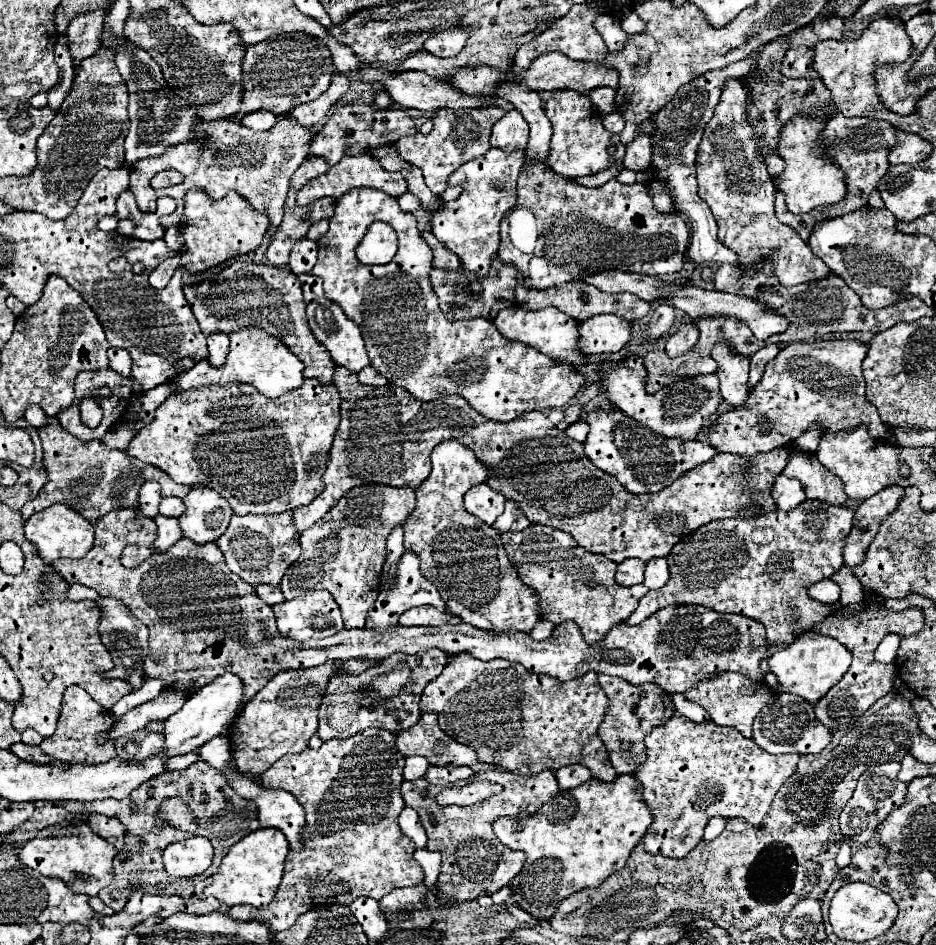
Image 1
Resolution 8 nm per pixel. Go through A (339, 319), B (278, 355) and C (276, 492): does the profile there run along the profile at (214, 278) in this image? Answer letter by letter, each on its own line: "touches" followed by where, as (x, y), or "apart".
A: touches (308, 322)
B: touches (276, 339)
C: touches (317, 379)

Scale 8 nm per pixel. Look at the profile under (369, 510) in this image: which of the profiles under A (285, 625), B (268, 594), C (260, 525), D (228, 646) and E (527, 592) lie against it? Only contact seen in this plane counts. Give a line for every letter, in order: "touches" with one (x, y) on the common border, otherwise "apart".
A: touches (330, 595)
B: touches (282, 592)
C: touches (294, 560)
D: touches (354, 627)
E: touches (414, 506)

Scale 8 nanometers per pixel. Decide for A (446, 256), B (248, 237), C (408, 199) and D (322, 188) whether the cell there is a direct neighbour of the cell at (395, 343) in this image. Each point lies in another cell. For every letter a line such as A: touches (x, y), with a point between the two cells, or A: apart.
A: touches (430, 247)
B: apart
C: touches (402, 209)
D: touches (368, 187)

